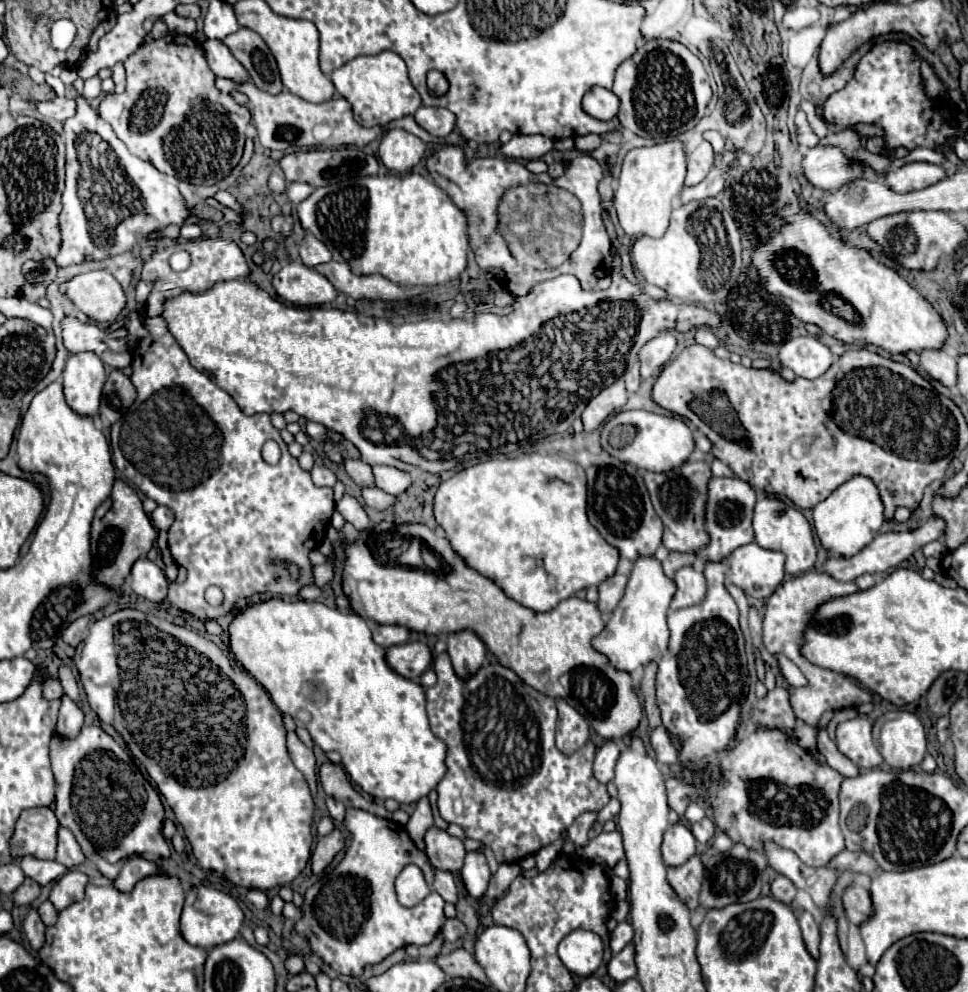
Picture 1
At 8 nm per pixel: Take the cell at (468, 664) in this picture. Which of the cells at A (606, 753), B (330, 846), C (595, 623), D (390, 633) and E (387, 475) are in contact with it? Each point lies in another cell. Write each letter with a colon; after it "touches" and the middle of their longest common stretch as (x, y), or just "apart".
A: apart
B: apart
C: touches (472, 632)
D: apart
E: apart

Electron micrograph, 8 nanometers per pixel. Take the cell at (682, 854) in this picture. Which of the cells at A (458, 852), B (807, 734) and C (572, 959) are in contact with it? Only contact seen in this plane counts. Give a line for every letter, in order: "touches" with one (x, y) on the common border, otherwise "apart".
A: apart
B: apart
C: apart

